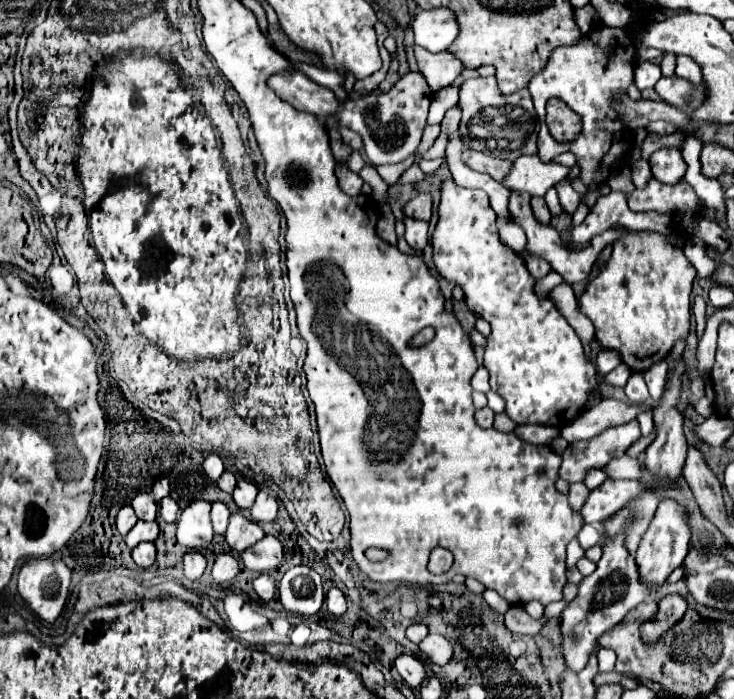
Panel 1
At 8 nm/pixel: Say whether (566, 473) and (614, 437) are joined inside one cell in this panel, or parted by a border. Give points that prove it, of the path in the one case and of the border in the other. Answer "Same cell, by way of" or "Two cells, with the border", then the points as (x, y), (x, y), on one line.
Same cell, by way of (585, 462)

